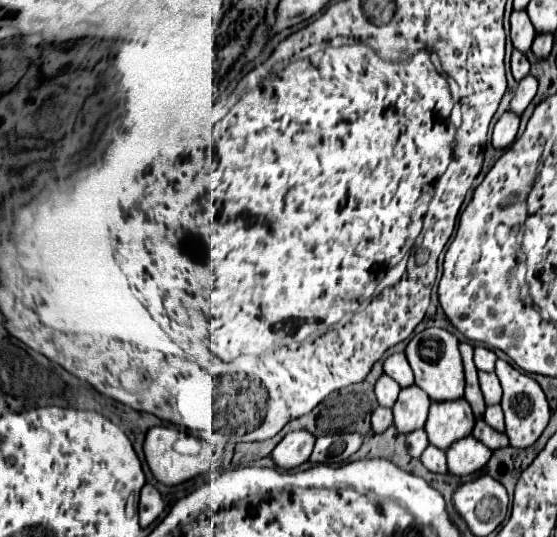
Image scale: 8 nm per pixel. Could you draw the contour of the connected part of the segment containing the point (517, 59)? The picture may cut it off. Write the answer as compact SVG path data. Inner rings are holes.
M513 52L513 56L511 56L511 72L513 72L513 78L519 82L519 80L523 80L527 74L529 74L529 62L527 62L527 58L525 58L525 54L521 54L521 52Z

